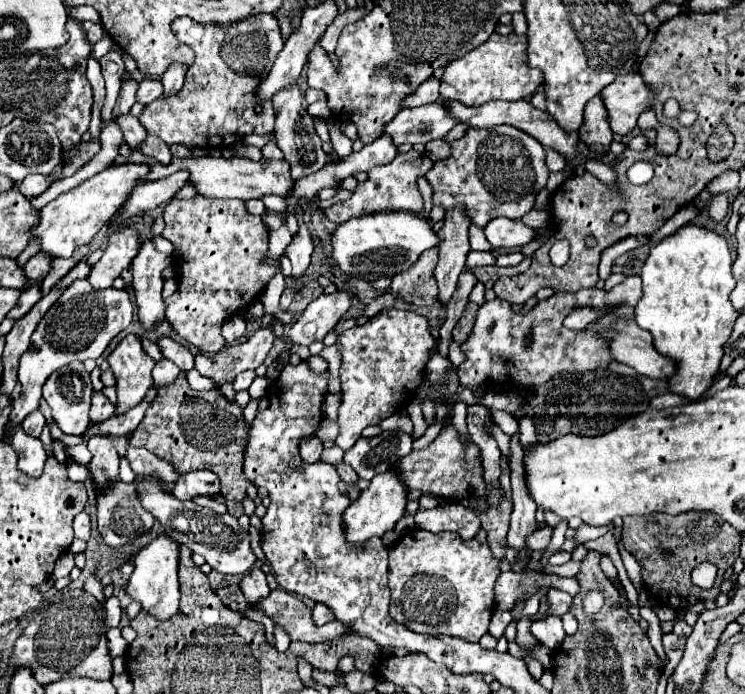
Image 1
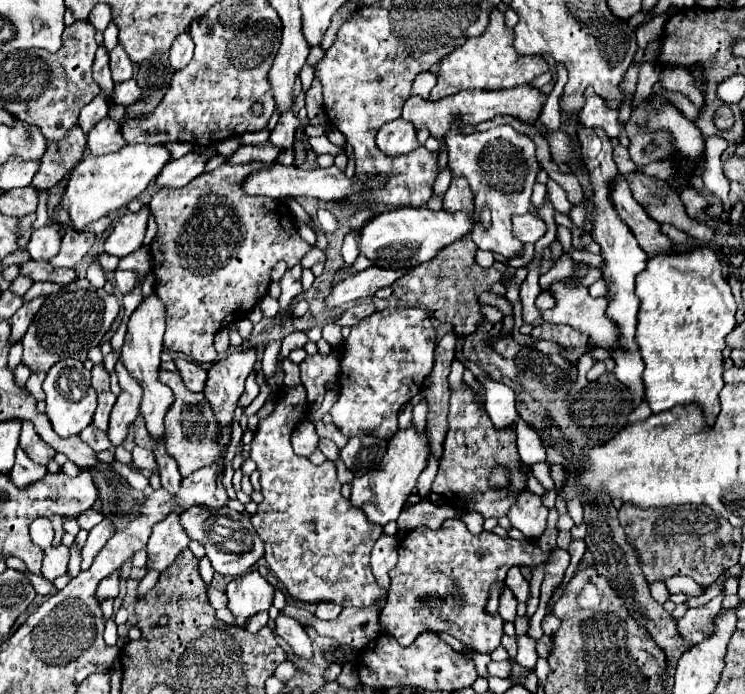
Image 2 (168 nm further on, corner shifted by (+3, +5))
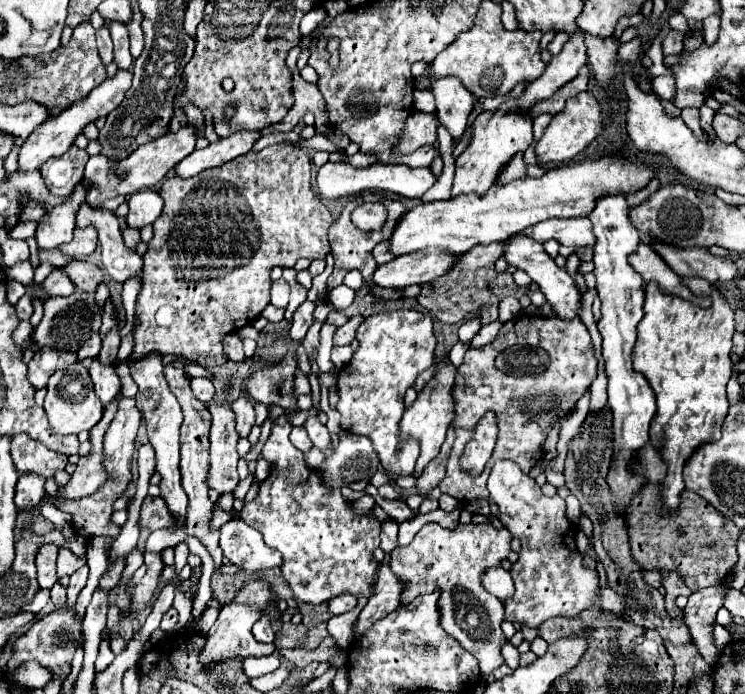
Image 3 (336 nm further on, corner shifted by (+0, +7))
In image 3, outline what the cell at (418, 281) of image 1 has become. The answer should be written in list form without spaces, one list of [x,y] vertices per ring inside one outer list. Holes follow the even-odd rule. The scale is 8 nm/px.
[[[486,244],[474,246],[466,254],[462,254],[452,270],[434,282],[422,284],[418,294],[418,304],[426,308],[432,318],[440,320],[442,324],[458,324],[464,318],[480,318],[482,324],[490,324],[498,320],[498,298],[490,292],[490,284],[496,280],[498,272],[494,270],[494,262],[500,258],[500,244]]]

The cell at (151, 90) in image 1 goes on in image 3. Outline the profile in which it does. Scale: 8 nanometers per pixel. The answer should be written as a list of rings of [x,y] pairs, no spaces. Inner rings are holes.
[[[118,70],[118,74],[106,82],[102,82],[102,86],[94,88],[82,102],[74,102],[74,106],[62,110],[62,114],[58,114],[58,118],[46,120],[42,122],[20,146],[20,154],[18,154],[18,172],[32,172],[38,170],[48,158],[60,156],[62,152],[66,152],[74,138],[82,132],[82,128],[88,122],[94,122],[98,116],[108,116],[126,96],[128,88],[132,84],[132,72],[130,70]]]

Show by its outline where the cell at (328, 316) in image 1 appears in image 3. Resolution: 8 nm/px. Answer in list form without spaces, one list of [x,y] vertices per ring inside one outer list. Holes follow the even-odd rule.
[[[420,250],[378,266],[372,280],[382,288],[404,288],[410,284],[432,282],[434,278],[446,274],[454,262],[456,256],[442,254],[442,250]]]

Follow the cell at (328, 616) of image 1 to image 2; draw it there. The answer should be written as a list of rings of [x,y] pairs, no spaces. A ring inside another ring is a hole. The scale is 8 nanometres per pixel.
[[[321,602],[317,604],[317,612],[315,616],[321,618],[321,620],[331,620],[331,618],[337,618],[341,614],[341,606],[339,604],[333,604],[333,602]]]

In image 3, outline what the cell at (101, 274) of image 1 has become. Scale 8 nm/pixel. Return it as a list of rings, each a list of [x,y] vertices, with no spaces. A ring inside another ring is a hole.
[[[142,190],[138,194],[132,194],[128,200],[130,212],[126,216],[128,226],[142,230],[144,226],[152,224],[160,216],[162,204],[164,204],[164,200],[154,190]]]

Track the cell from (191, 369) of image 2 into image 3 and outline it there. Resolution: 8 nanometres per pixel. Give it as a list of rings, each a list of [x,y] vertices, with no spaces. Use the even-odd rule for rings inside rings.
[[[192,378],[192,380],[190,380],[190,386],[192,386],[194,396],[196,396],[200,402],[208,404],[208,402],[214,398],[214,384],[212,384],[208,378]]]

